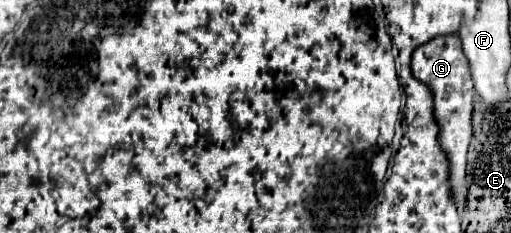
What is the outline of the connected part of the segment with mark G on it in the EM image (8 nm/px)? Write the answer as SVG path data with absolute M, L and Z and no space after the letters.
M435 37L413 51L411 71L417 81L429 87L435 105L435 121L439 125L439 145L449 161L449 185L455 205L463 211L467 207L467 149L471 143L471 111L473 111L473 85L467 69L467 57L461 49L459 37Z

